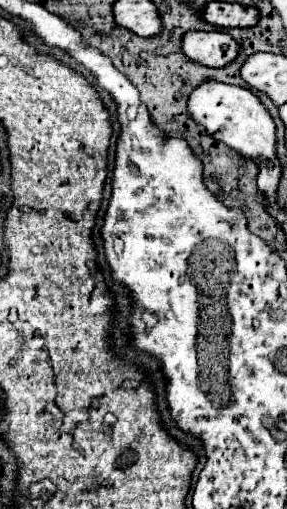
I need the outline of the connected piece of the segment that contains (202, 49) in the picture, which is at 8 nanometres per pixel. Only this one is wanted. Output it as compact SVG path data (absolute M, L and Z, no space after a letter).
M187 32L183 38L183 52L187 58L211 66L211 68L223 68L229 62L233 62L241 46L227 34L227 32Z

